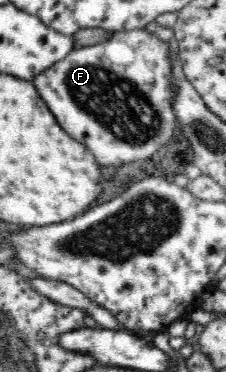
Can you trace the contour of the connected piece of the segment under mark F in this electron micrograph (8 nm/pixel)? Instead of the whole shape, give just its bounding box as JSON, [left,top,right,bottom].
[31,29,178,166]

